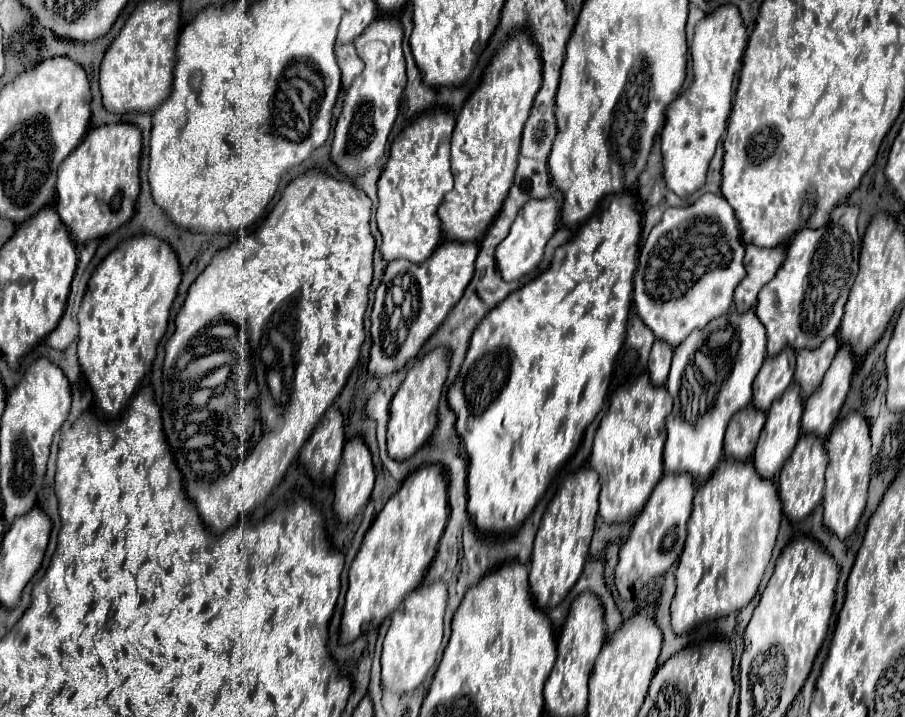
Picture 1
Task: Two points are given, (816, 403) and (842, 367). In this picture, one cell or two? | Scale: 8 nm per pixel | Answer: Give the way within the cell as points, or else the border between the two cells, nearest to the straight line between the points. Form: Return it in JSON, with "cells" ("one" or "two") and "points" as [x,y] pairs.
{"cells":"one","points":[[829,388]]}

